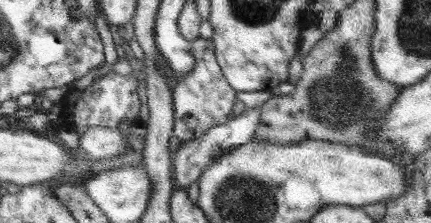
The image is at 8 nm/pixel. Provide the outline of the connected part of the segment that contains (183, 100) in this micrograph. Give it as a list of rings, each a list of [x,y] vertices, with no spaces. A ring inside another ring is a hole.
[[[197,37],[191,41],[196,63],[177,85],[171,89],[173,97],[173,135],[182,143],[202,137],[211,127],[226,123],[233,117],[232,107],[237,101],[237,91],[228,83],[216,59],[213,41]]]

